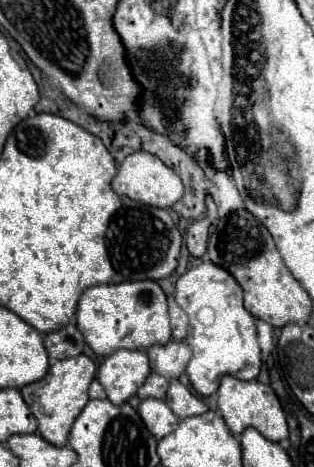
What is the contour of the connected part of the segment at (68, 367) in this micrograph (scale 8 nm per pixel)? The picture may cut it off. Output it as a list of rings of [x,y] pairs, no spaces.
[[[85,354],[77,356],[77,358],[67,358],[67,360],[57,360],[47,376],[41,382],[23,386],[19,392],[23,396],[23,400],[29,404],[29,410],[33,412],[33,416],[37,418],[39,424],[39,432],[45,440],[49,440],[55,446],[65,446],[69,440],[69,432],[71,426],[75,422],[75,418],[79,416],[81,408],[87,404],[89,400],[89,384],[95,378],[95,370],[97,366],[93,364],[93,360]]]

